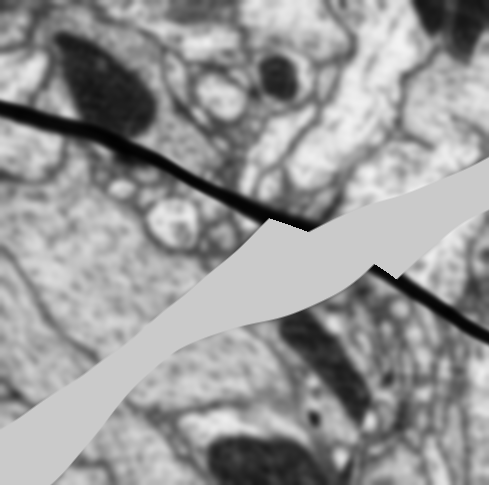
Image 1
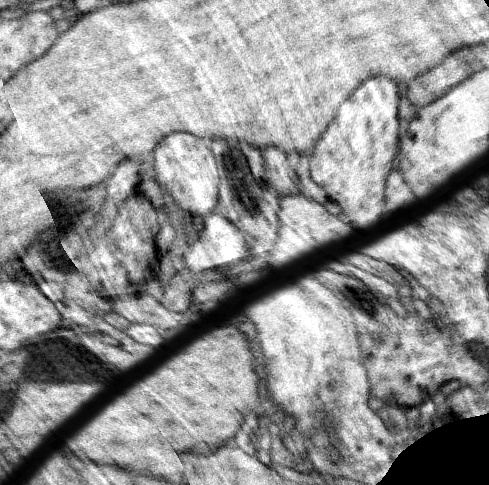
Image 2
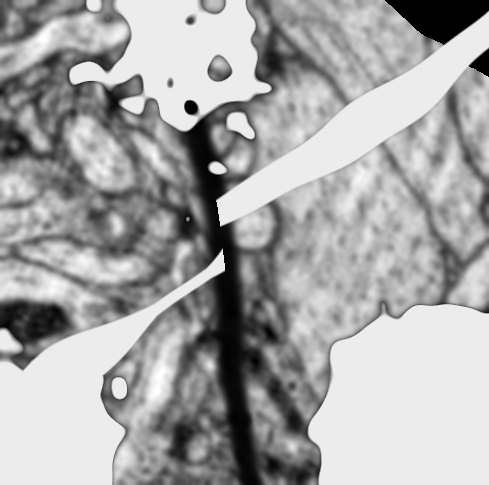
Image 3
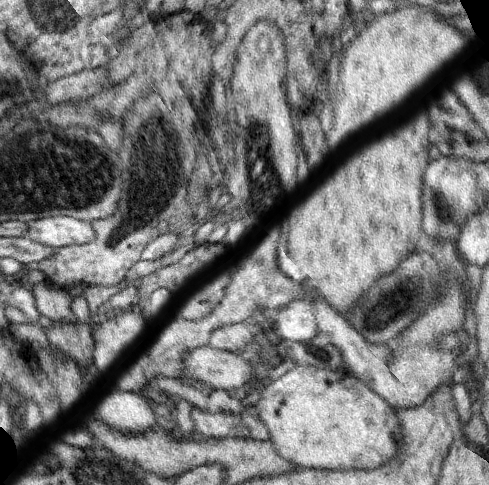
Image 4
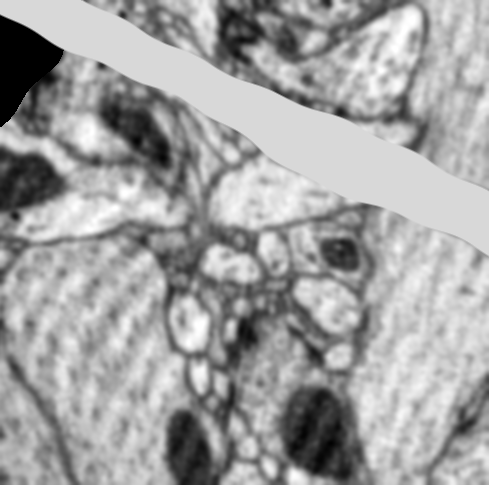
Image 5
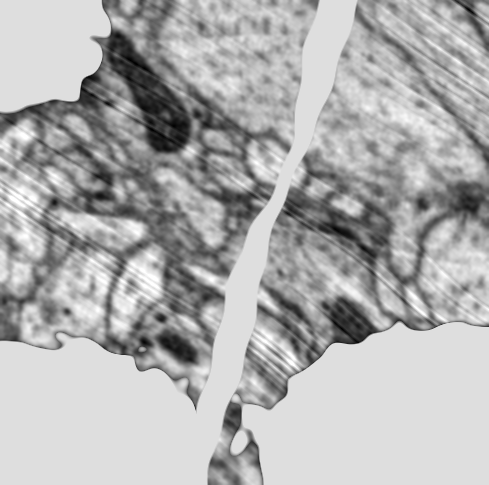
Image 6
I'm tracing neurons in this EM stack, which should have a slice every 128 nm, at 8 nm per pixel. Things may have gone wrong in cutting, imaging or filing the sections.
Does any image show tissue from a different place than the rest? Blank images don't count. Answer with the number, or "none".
none

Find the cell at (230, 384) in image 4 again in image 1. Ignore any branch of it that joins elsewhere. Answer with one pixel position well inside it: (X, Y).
(175, 367)

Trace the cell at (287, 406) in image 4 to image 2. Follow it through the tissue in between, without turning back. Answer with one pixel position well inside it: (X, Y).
(2, 314)

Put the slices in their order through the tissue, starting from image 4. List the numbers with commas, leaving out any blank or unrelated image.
4, 3, 6, 1, 5, 2

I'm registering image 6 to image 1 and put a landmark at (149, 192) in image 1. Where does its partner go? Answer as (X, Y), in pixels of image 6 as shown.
(309, 195)

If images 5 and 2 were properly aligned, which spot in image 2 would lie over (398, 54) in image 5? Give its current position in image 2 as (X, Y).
(360, 116)

